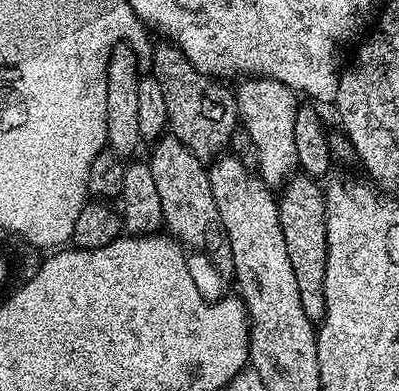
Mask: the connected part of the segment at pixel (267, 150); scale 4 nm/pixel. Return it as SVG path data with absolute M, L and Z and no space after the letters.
M266 76L242 79L237 86L238 88L235 88L237 115L240 127L247 134L251 134L251 142L255 142L257 155L255 171L268 188L280 189L281 185L298 171L295 154L295 114L299 107L298 93L283 86L283 82L275 82Z

